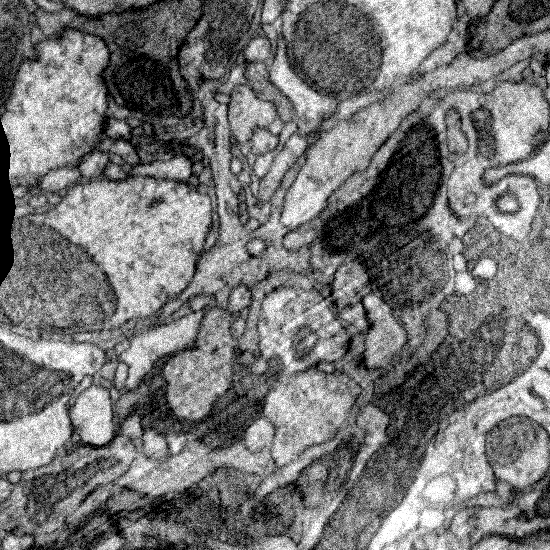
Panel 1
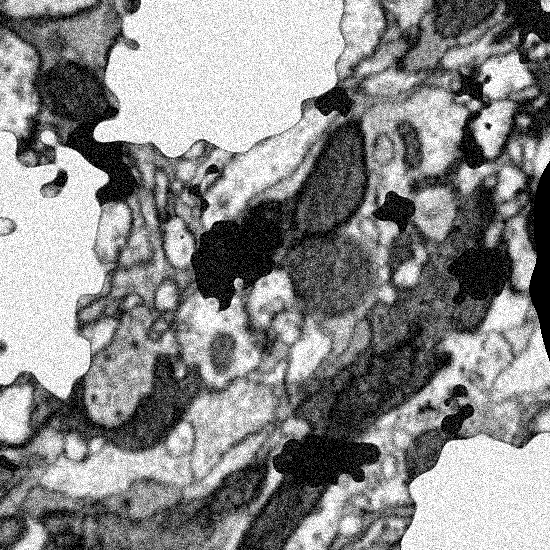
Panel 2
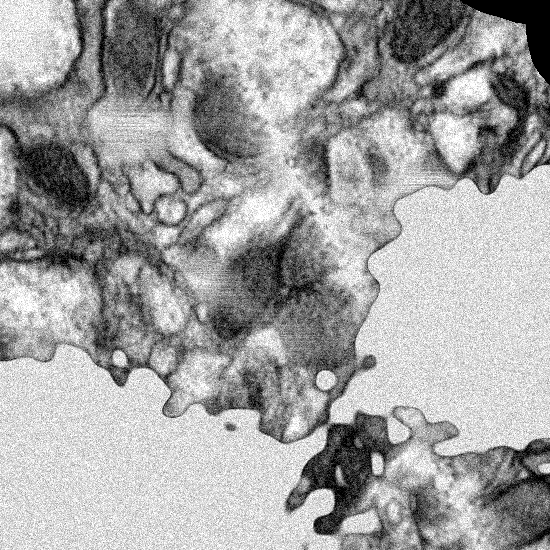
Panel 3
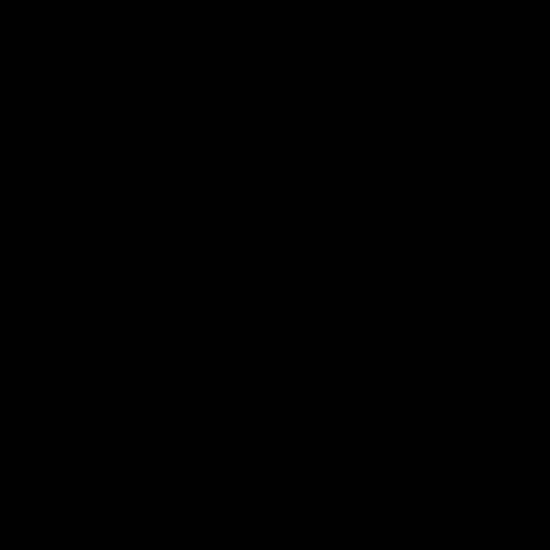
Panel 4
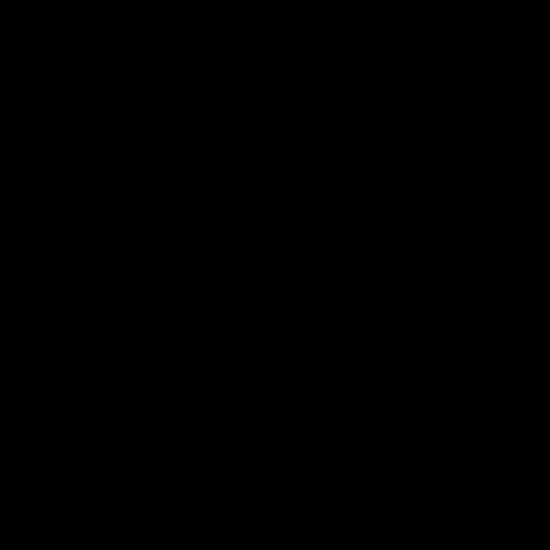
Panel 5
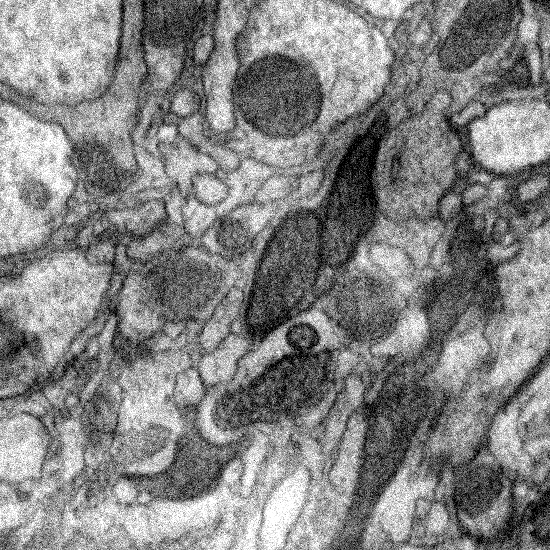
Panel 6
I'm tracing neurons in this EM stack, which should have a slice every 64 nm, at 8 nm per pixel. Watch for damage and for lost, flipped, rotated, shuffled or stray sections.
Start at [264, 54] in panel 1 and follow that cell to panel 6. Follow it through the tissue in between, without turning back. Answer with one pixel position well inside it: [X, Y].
[187, 101]

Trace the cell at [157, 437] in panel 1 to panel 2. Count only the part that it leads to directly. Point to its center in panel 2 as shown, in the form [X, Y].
[76, 448]

